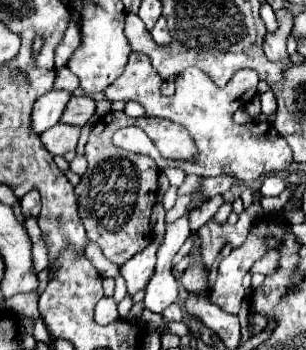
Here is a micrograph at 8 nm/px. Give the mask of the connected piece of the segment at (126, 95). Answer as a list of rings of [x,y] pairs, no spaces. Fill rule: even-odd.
[[[132,52],[126,65],[126,72],[118,77],[105,91],[104,96],[110,102],[134,100],[140,102],[146,108],[148,116],[162,116],[166,120],[178,122],[186,126],[200,150],[198,162],[170,162],[166,158],[156,158],[158,168],[166,166],[176,166],[182,168],[186,174],[198,174],[198,176],[222,176],[222,174],[232,174],[238,178],[238,124],[232,120],[234,112],[242,106],[246,106],[258,86],[258,72],[252,68],[238,70],[226,86],[216,86],[208,74],[204,74],[200,68],[190,66],[176,78],[176,92],[174,96],[162,96],[160,94],[160,76],[152,68],[150,60],[146,54]],[[216,96],[216,98],[214,98]]]

